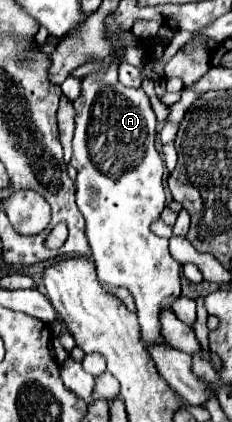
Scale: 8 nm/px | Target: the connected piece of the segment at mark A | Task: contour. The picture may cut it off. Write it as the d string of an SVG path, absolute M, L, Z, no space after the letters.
M110 55L104 63L114 65L86 75L82 79L82 95L74 101L76 131L70 165L78 169L74 181L76 203L86 221L86 237L98 279L108 287L126 287L136 301L144 341L162 343L162 337L150 339L146 333L156 331L160 335L158 313L168 309L172 299L180 297L182 265L170 257L168 239L158 237L150 229L166 207L162 185L164 161L154 147L156 115L142 89L120 85L116 57Z

